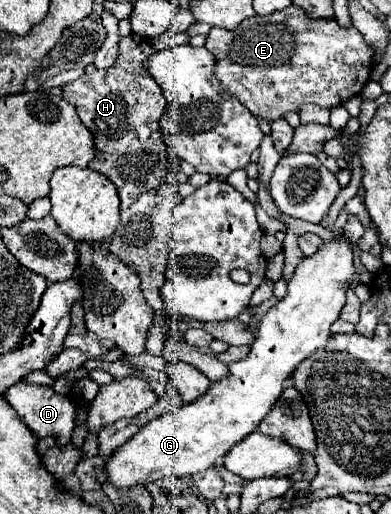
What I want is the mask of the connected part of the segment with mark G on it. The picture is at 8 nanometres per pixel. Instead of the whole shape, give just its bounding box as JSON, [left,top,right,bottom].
[103,235,355,487]

